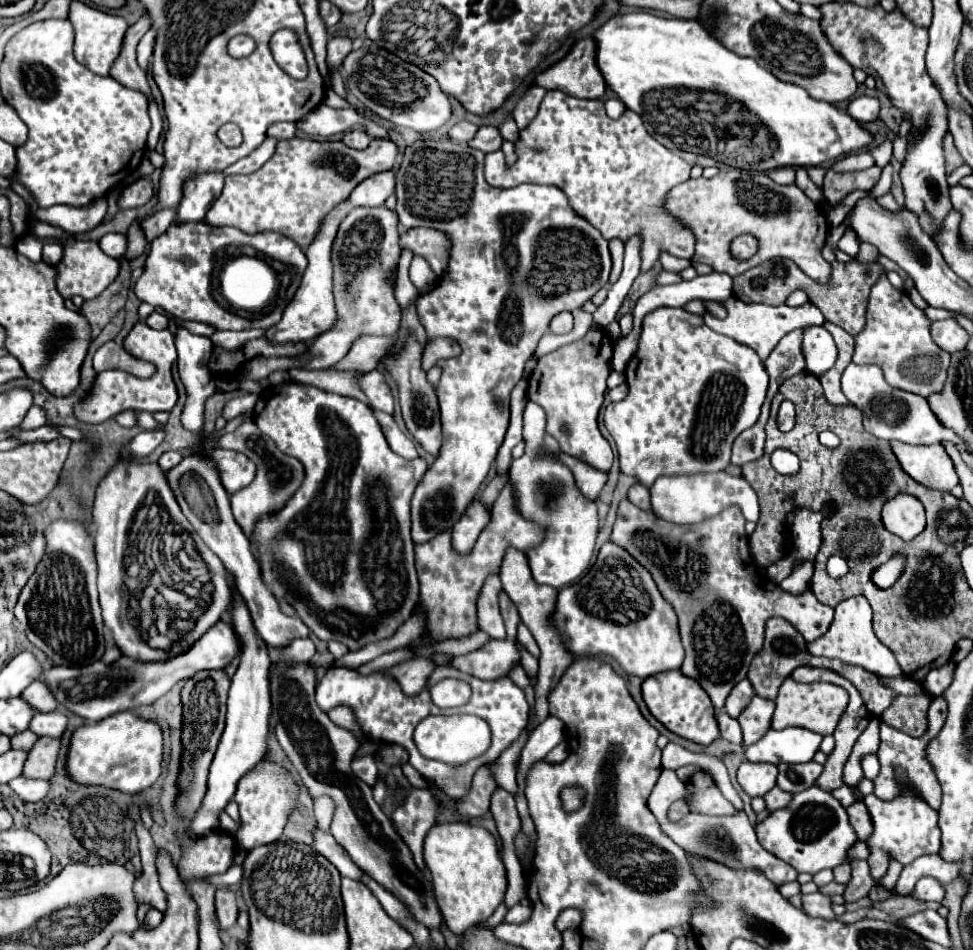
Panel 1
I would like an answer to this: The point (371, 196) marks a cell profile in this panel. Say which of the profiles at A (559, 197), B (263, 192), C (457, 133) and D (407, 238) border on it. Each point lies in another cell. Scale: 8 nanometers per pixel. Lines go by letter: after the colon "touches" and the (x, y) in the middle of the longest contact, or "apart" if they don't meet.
A: touches (395, 182)
B: touches (367, 178)
C: apart
D: apart

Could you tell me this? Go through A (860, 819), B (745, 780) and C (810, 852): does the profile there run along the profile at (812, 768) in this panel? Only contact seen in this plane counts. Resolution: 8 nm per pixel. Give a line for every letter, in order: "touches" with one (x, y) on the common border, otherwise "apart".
A: apart
B: touches (776, 775)
C: touches (804, 789)

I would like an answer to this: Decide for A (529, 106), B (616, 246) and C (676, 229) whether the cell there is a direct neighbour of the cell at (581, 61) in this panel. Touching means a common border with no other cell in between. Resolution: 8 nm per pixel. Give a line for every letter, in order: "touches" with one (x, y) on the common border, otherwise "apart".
A: touches (539, 86)
B: apart
C: touches (573, 96)

